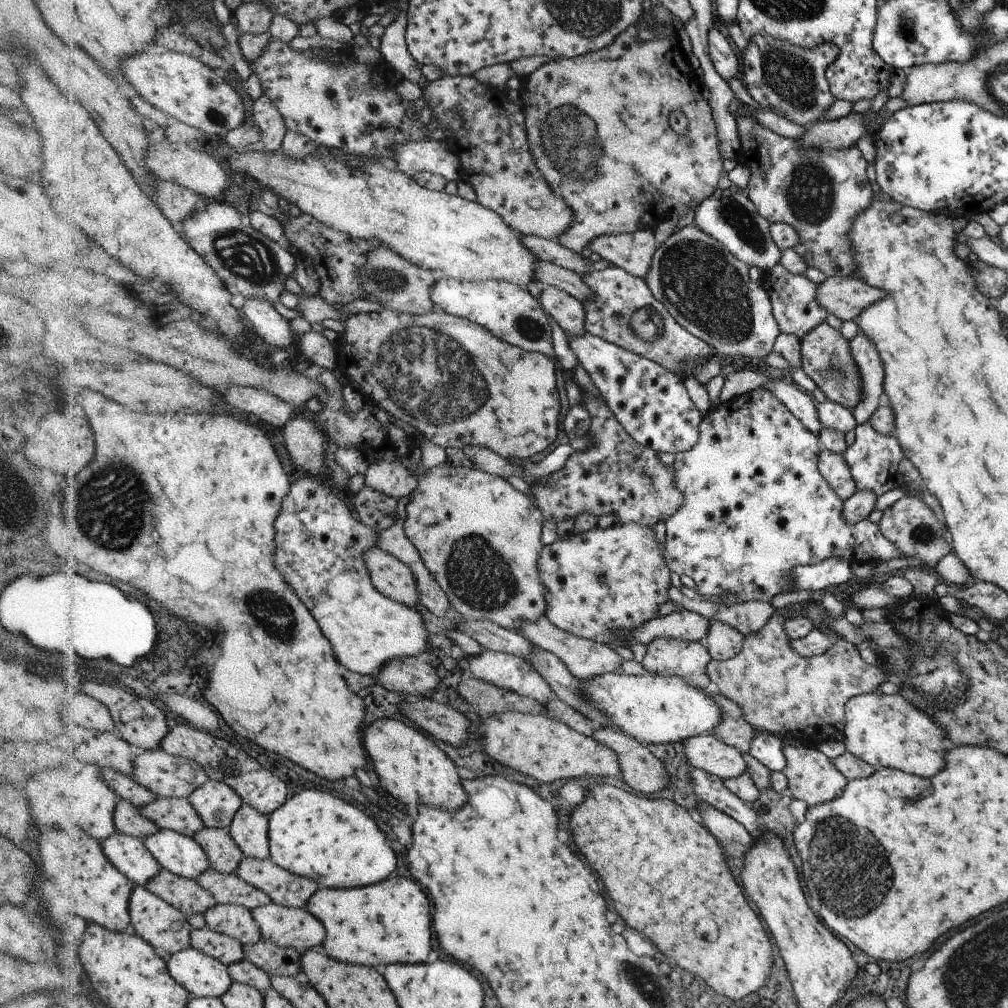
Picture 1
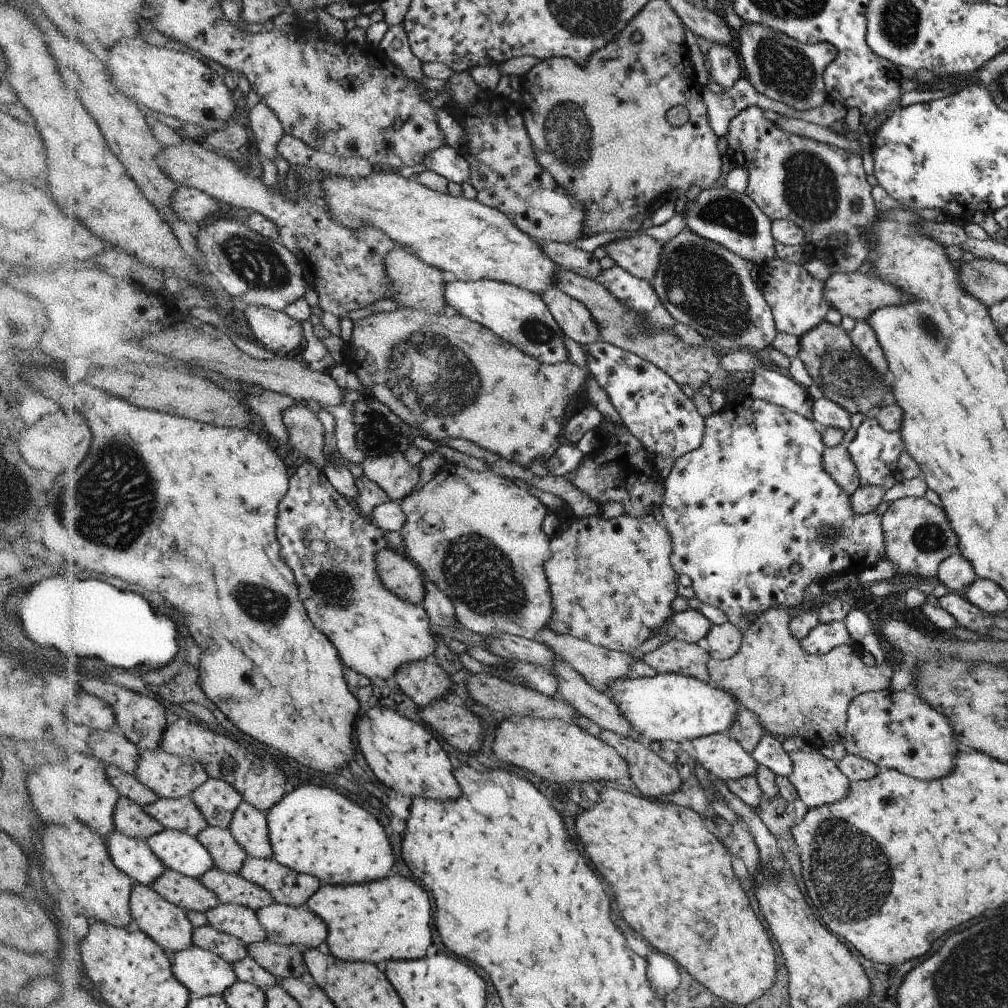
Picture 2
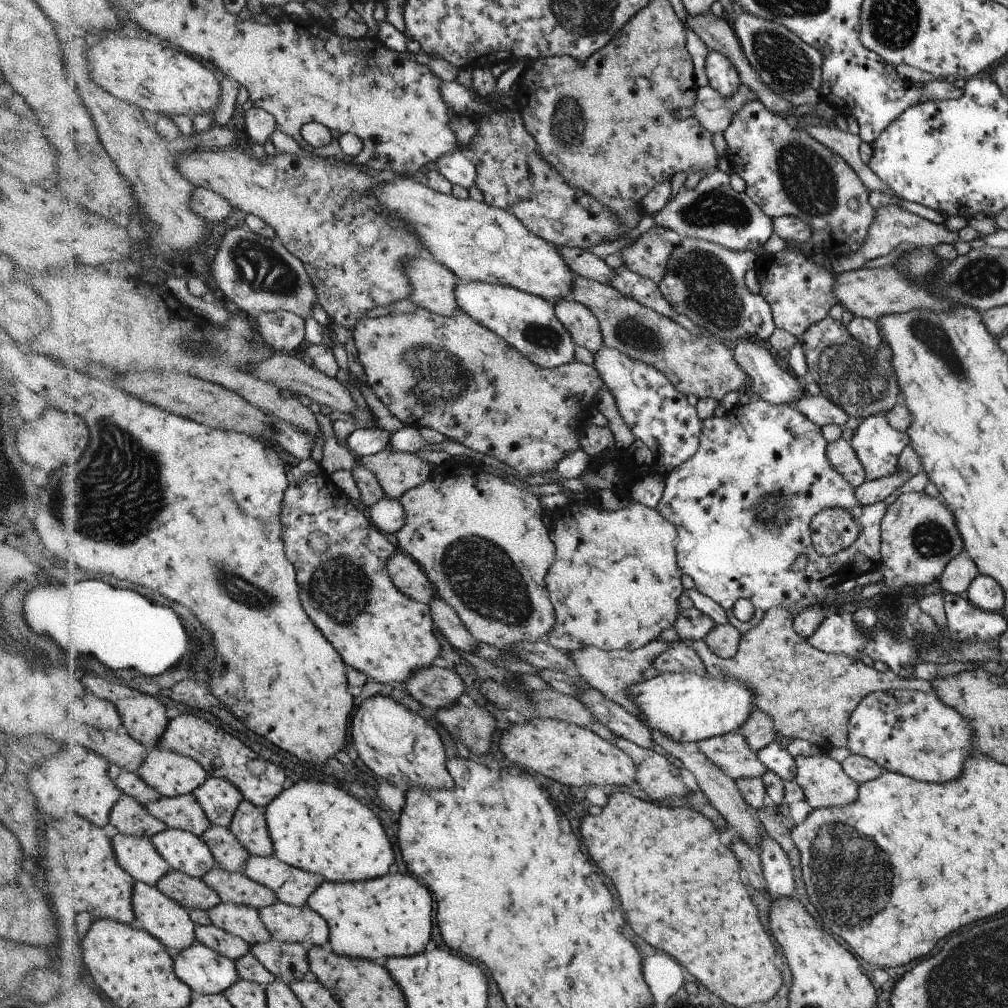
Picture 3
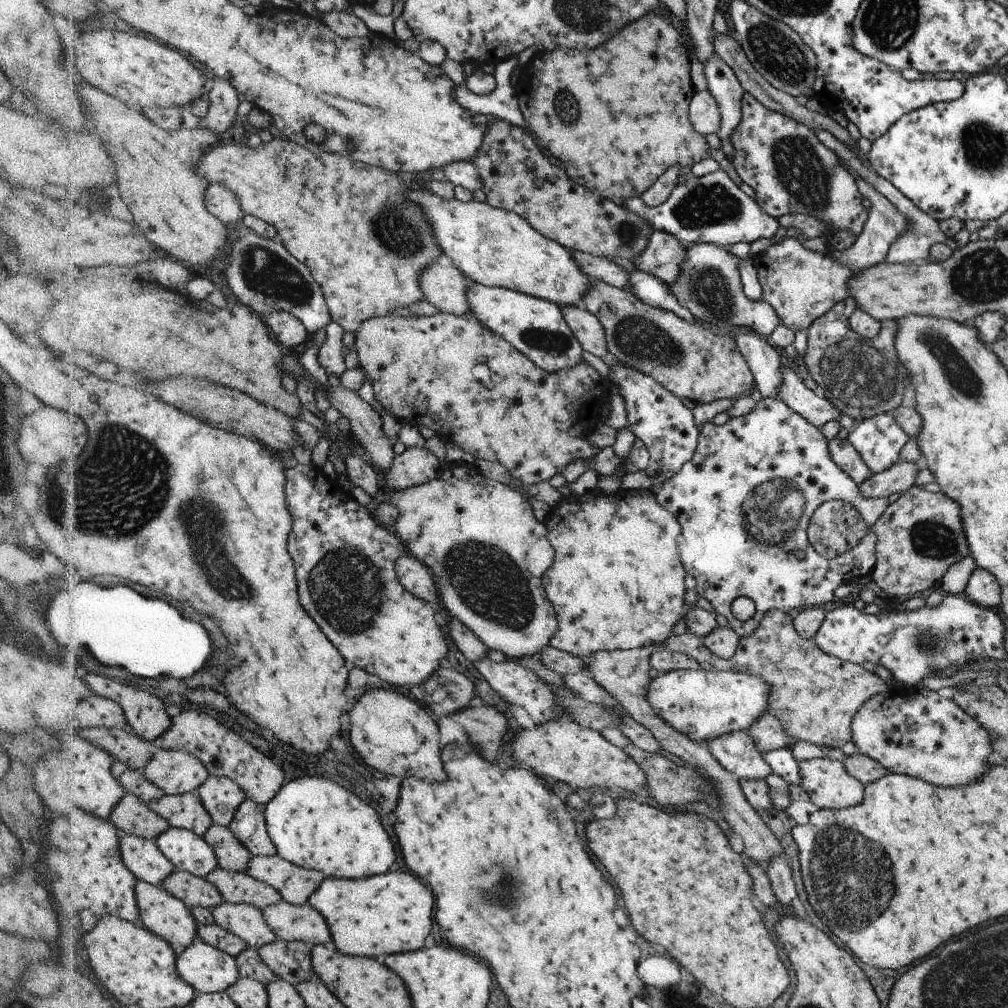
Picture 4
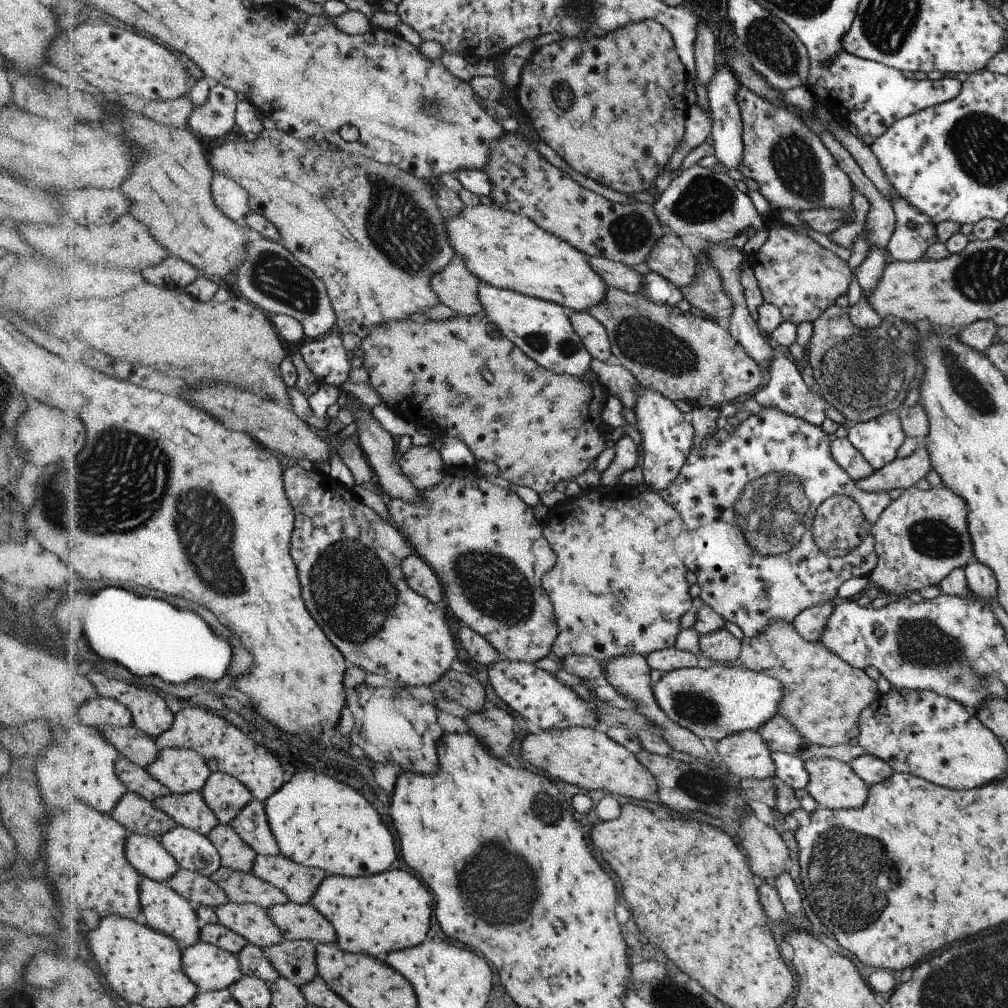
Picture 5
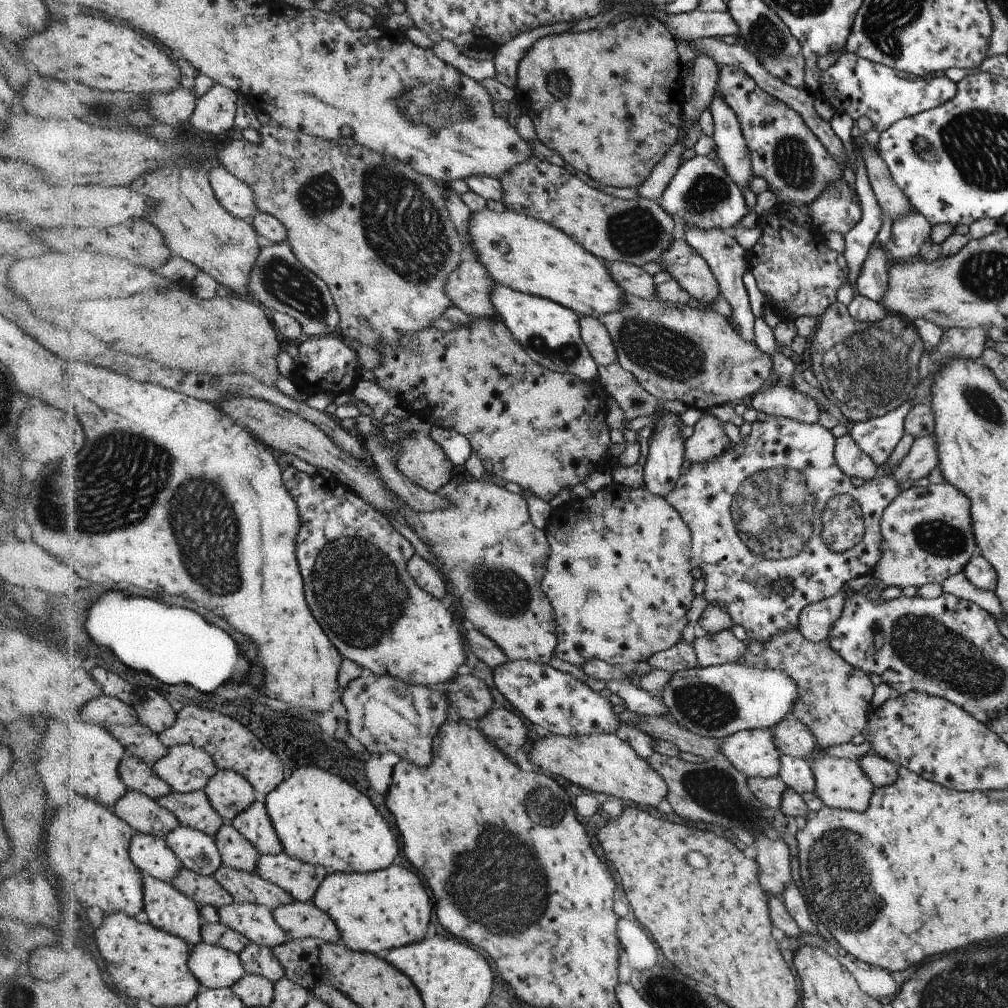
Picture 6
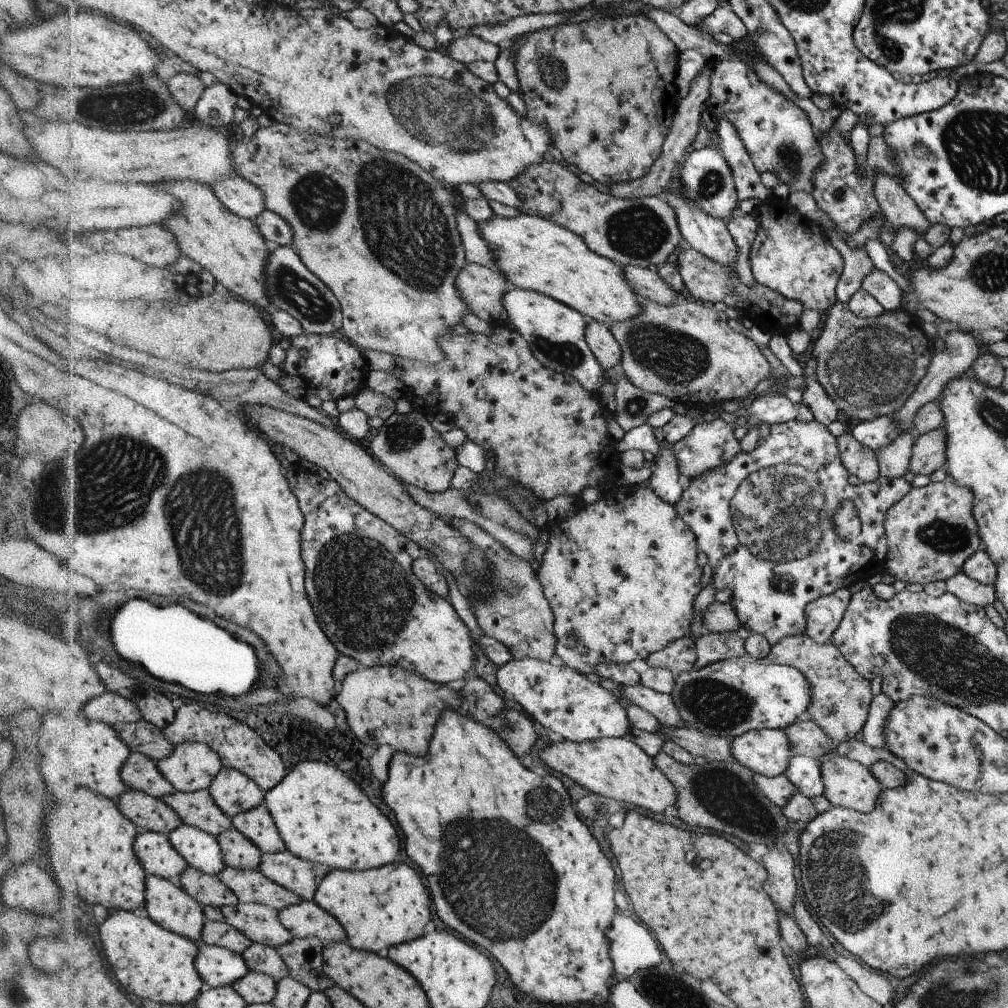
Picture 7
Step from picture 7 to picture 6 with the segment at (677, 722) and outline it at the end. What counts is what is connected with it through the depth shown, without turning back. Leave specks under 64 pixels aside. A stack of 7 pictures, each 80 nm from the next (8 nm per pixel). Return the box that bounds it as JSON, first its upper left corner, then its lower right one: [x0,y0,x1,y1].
[606,679,669,716]

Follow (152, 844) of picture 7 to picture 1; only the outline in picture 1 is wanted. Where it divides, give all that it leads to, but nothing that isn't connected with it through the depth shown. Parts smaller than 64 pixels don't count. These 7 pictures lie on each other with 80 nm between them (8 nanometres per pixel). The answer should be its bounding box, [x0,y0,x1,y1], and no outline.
[102,832,164,887]

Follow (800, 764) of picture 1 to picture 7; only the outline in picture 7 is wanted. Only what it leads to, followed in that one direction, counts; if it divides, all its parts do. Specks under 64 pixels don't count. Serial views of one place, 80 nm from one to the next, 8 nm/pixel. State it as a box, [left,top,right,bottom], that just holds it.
[820,752,882,813]

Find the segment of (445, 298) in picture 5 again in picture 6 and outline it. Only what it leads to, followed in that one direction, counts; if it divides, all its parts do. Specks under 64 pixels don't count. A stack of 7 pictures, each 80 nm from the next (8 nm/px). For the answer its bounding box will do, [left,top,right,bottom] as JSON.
[445,254,496,317]

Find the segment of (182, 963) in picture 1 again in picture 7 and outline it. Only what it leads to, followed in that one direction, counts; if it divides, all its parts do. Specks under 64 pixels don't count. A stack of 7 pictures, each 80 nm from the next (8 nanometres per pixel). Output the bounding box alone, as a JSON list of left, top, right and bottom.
[197,942,252,988]

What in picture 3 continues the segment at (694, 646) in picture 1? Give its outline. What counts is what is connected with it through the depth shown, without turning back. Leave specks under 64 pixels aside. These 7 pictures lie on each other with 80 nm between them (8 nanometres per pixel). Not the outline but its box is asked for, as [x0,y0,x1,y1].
[652,640,708,676]

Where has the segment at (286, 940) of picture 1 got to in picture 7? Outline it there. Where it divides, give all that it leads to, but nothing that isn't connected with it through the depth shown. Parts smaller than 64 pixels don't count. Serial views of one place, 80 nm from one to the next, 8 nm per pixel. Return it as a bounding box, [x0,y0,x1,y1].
[281,900,348,944]

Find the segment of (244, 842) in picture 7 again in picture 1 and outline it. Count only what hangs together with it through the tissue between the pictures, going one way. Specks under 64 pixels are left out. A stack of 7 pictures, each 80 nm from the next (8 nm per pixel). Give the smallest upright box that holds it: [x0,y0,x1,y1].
[195,827,247,874]

